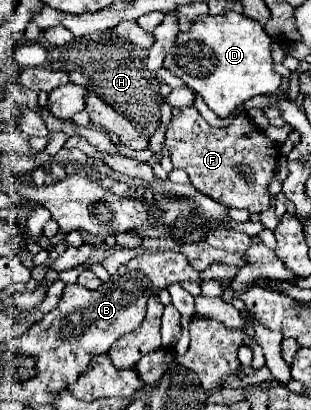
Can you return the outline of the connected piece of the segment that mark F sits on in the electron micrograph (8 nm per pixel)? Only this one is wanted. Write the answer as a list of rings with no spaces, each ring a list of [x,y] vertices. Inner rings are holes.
[[[194,106],[174,108],[172,120],[166,128],[166,150],[170,152],[174,168],[180,168],[188,174],[194,188],[212,200],[228,208],[246,208],[252,214],[260,214],[270,206],[268,184],[274,176],[278,162],[276,144],[252,124],[246,114],[238,114],[228,126],[214,128],[210,126]],[[246,164],[252,168],[254,184],[244,182],[234,166]]]

